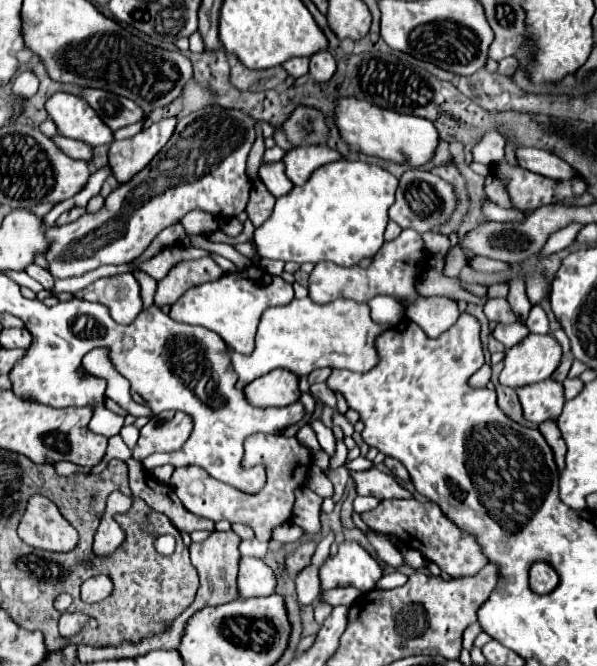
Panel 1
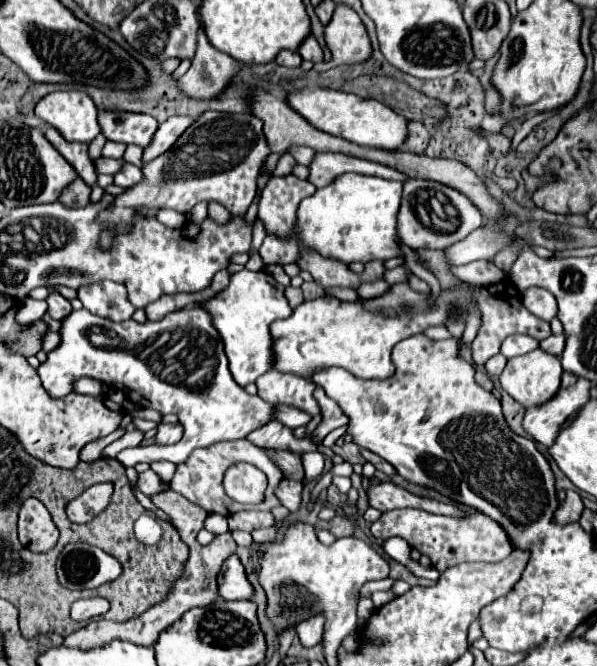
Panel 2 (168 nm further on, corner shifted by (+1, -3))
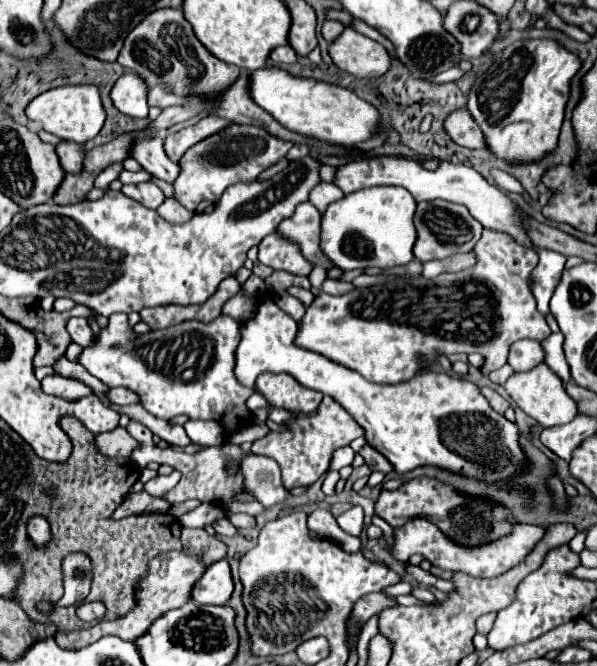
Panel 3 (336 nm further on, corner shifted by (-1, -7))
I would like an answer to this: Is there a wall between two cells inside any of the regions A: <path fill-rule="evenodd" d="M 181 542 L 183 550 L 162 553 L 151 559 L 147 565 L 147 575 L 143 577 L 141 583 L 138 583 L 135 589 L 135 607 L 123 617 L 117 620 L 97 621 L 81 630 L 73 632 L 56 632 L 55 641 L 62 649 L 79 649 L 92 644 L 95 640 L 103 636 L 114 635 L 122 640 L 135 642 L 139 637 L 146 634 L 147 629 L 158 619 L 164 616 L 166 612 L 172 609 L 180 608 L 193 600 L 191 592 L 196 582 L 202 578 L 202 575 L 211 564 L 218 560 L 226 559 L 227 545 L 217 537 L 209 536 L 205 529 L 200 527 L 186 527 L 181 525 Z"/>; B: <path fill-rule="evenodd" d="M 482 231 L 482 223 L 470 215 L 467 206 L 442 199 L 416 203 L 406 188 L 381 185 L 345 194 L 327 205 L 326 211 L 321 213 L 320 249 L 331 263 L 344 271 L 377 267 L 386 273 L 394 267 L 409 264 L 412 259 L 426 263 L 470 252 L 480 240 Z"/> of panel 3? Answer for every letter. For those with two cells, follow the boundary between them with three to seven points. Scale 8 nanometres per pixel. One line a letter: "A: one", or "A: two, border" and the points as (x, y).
A: one
B: two, border (417, 203), (412, 220), (416, 232), (415, 241), (412, 246), (415, 258)

